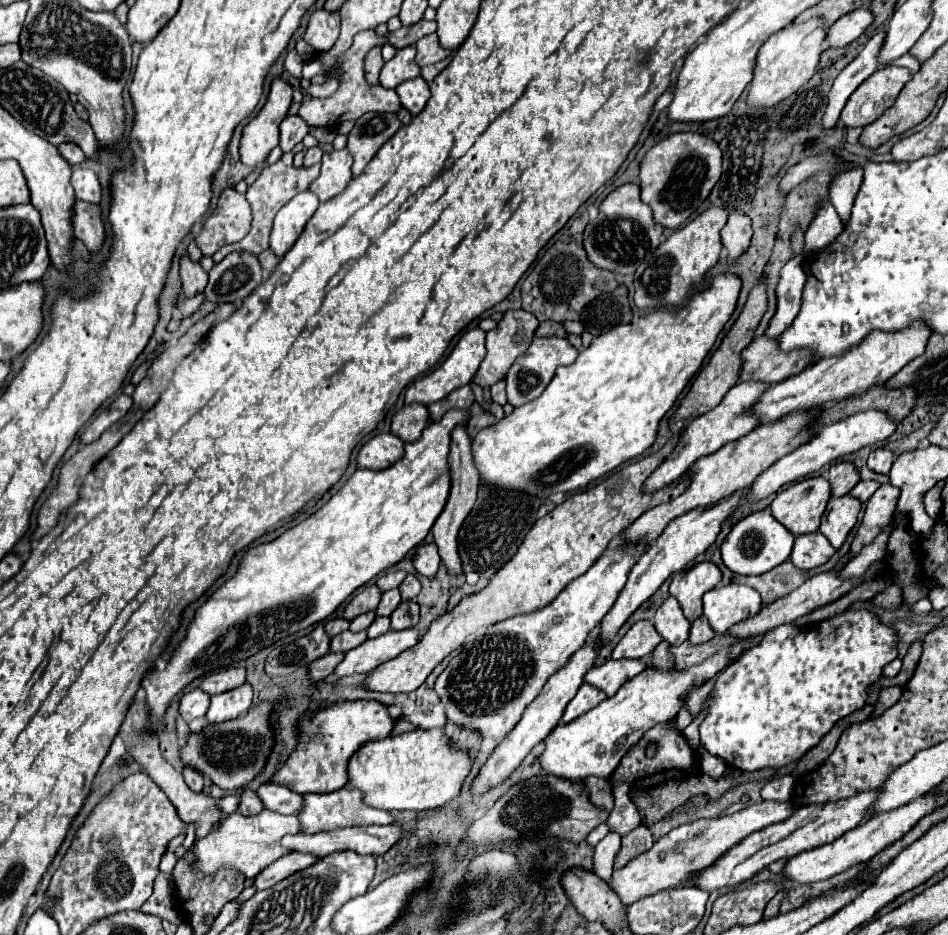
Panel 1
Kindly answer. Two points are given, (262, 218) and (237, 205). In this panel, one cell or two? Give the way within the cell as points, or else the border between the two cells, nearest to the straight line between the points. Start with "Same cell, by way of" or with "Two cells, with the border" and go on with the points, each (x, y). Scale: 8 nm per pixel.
Two cells, with the border (213, 257), (213, 254), (219, 248), (227, 244), (234, 244), (245, 238), (249, 233), (252, 222), (252, 208), (246, 194)

